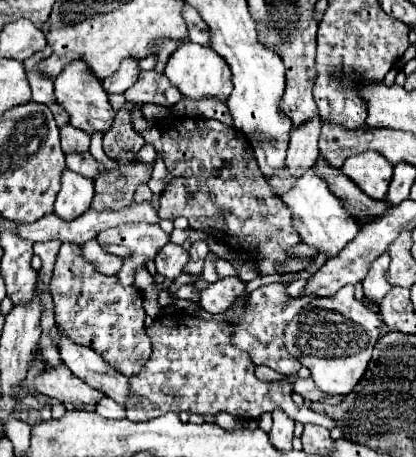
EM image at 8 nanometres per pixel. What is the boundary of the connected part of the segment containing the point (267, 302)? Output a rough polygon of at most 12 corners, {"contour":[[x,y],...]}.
{"contour":[[281,282],[253,290],[233,346],[253,364],[297,374],[285,326],[313,294],[291,298]]}

